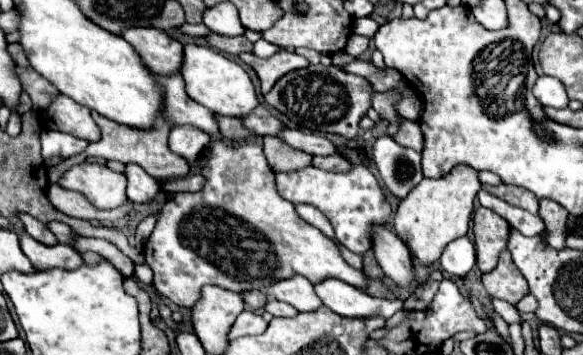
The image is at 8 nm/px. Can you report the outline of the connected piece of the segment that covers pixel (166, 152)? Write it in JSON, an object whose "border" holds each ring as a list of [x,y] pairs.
{"border":[[[93,112],[93,120],[97,122],[99,130],[101,130],[101,138],[95,144],[89,144],[87,150],[83,153],[63,161],[56,167],[48,169],[49,184],[57,183],[59,178],[71,166],[84,162],[88,157],[105,158],[105,160],[119,160],[123,164],[139,164],[147,174],[151,174],[153,178],[159,180],[173,180],[173,178],[183,178],[189,174],[189,164],[187,160],[183,160],[179,154],[171,152],[167,146],[167,136],[171,130],[171,124],[167,124],[163,118],[159,118],[149,130],[139,130],[139,128],[129,128],[117,122],[111,122],[109,118],[103,118],[101,114]]]}

